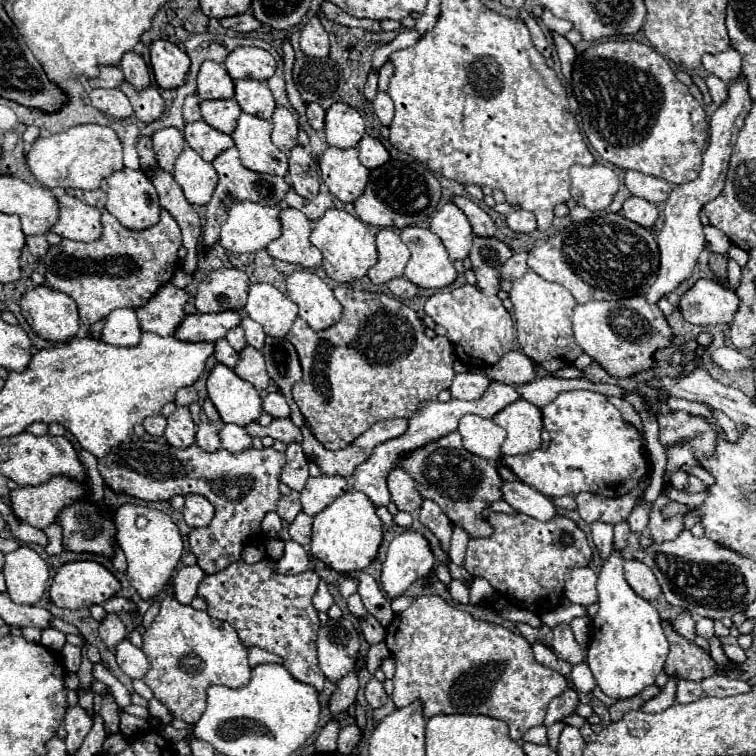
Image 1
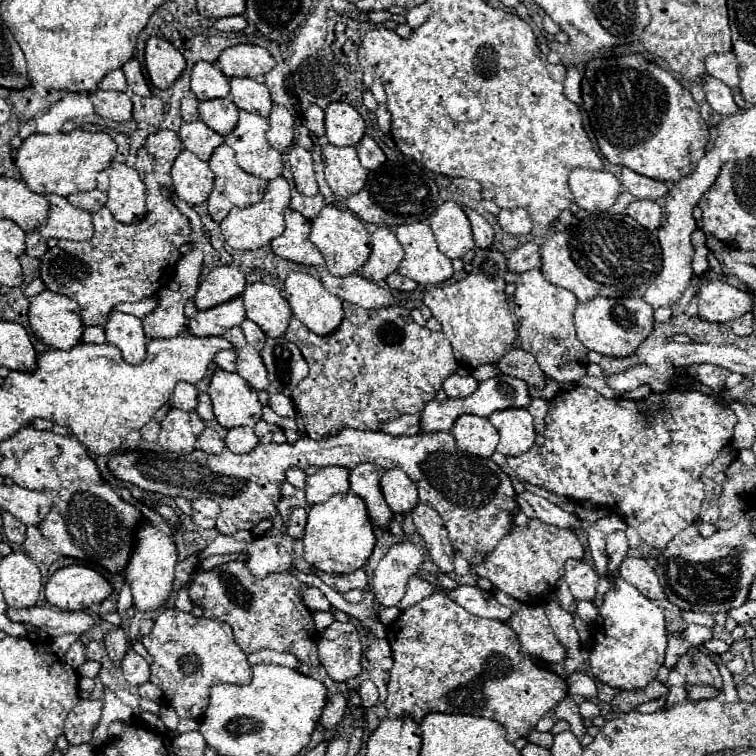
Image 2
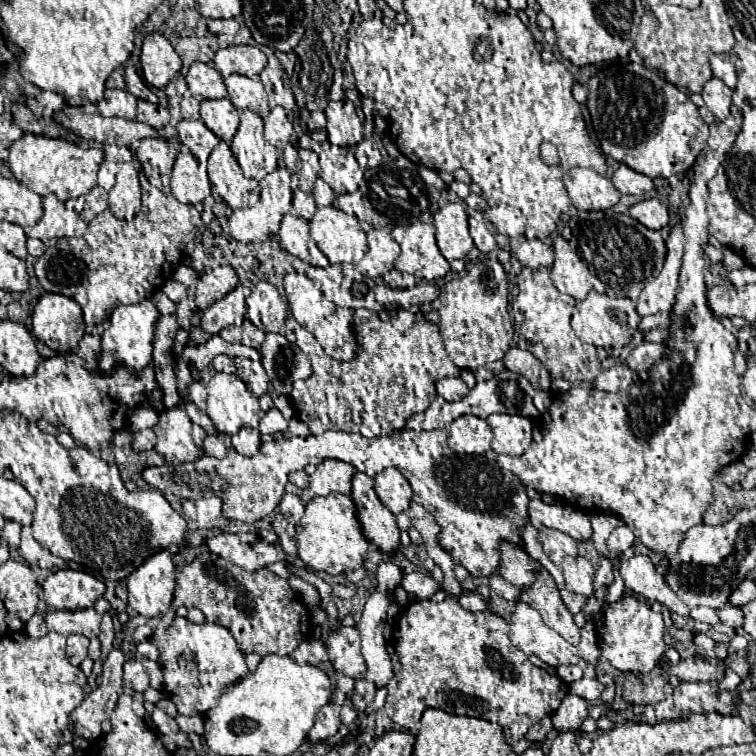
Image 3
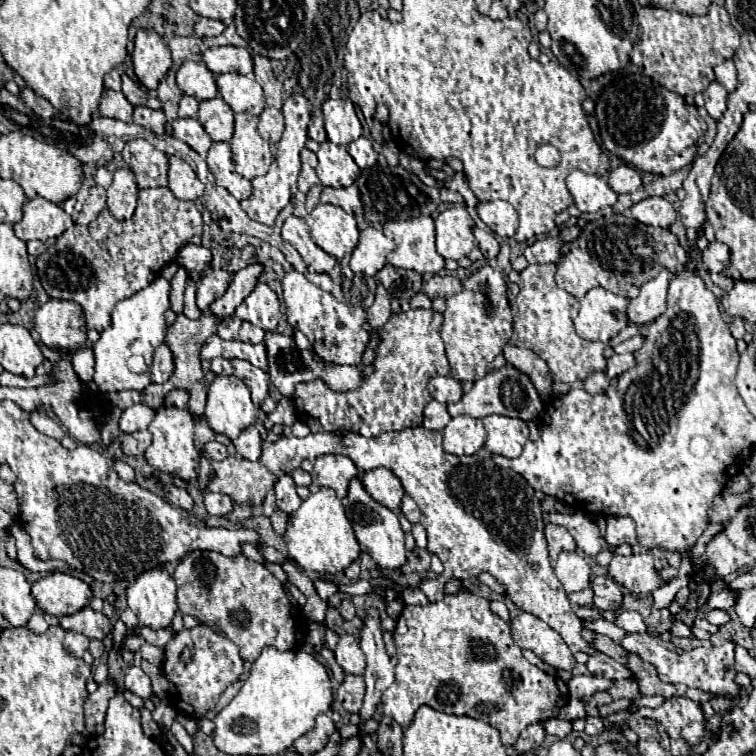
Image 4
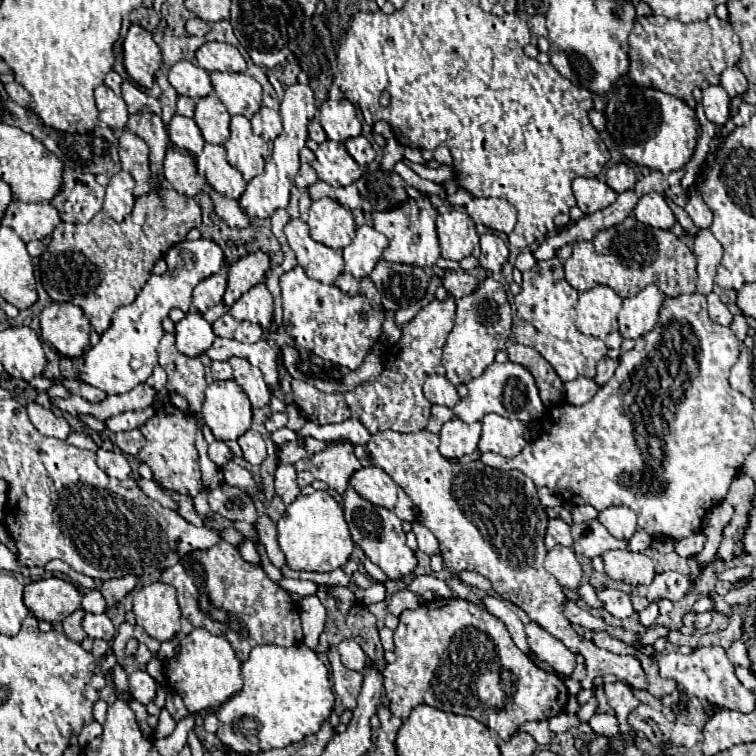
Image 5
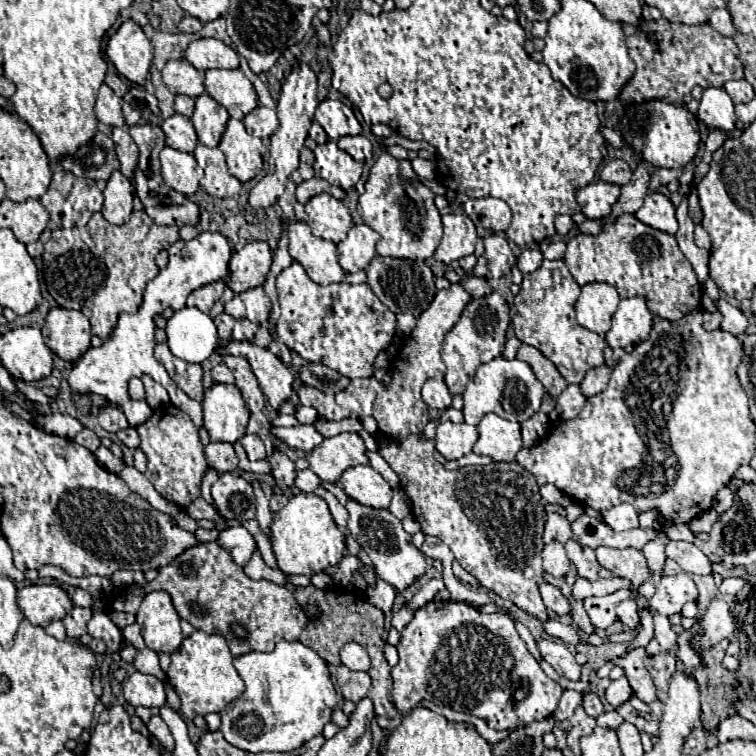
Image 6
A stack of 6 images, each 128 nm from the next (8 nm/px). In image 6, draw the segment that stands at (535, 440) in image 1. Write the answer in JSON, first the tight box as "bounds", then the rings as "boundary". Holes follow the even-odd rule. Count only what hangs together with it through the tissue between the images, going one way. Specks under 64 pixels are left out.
{"bounds":[472,414,522,462],"boundary":[[[486,414],[478,424],[478,442],[472,452],[488,456],[494,462],[514,462],[518,450],[522,448],[520,424],[504,420],[496,414]]]}

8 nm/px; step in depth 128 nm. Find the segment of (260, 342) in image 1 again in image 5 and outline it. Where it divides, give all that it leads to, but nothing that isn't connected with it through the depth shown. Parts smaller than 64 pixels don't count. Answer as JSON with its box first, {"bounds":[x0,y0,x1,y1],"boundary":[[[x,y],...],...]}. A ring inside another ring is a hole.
{"bounds":[234,322,262,344],"boundary":[[[240,322],[240,326],[236,328],[234,338],[236,338],[238,342],[246,342],[246,344],[258,342],[258,340],[262,338],[262,328],[260,328],[260,324],[252,324],[252,322]]]}

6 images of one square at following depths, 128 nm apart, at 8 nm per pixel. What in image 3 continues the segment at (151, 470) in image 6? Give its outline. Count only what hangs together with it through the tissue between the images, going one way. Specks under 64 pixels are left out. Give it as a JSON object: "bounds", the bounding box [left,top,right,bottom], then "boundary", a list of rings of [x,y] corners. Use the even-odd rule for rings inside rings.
{"bounds":[154,406,200,464],"boundary":[[[184,406],[160,412],[154,434],[158,438],[154,450],[170,464],[192,462],[200,456],[200,450],[192,442],[192,422]]]}

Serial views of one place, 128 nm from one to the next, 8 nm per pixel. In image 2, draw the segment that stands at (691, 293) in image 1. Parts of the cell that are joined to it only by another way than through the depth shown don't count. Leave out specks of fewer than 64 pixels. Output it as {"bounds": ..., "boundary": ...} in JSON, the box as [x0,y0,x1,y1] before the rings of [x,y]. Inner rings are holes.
{"bounds":[696,280,752,322],"boundary":[[[706,280],[696,296],[698,316],[708,322],[730,322],[752,310],[746,290],[738,290],[722,280]]]}

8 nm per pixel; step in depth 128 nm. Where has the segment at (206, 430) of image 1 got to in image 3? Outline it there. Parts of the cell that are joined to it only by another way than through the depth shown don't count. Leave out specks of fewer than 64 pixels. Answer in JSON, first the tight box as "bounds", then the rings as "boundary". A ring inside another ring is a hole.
{"bounds":[204,436,226,458],"boundary":[[[206,436],[204,452],[208,456],[214,456],[214,458],[224,458],[226,456],[226,446],[222,442],[222,436]]]}

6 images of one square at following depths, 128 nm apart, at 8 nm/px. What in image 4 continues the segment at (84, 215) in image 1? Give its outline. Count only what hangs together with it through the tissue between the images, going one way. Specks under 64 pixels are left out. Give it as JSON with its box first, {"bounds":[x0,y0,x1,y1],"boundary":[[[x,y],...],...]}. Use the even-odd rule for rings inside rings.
{"bounds":[12,198,72,242],"boundary":[[[44,198],[26,200],[22,208],[22,220],[12,228],[16,236],[24,242],[28,240],[46,240],[58,238],[66,228],[72,226],[70,216],[58,206]]]}

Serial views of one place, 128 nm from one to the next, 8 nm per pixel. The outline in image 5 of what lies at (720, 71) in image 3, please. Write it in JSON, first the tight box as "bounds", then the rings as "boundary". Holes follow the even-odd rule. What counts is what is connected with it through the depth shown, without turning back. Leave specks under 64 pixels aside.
{"bounds":[720,68,748,98],"boundary":[[[728,68],[726,72],[722,72],[720,86],[730,94],[730,98],[742,96],[742,94],[748,92],[748,82],[738,68]]]}

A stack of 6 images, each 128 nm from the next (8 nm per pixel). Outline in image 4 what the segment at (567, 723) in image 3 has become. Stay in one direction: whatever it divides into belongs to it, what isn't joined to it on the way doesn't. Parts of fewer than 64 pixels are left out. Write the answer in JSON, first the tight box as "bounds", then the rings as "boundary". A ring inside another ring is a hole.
{"bounds":[558,698,586,720],"boundary":[[[572,698],[562,710],[560,710],[560,714],[558,714],[558,718],[562,718],[562,720],[576,720],[576,718],[584,718],[586,715],[586,710],[584,710],[584,702],[582,700],[578,700],[578,698]]]}

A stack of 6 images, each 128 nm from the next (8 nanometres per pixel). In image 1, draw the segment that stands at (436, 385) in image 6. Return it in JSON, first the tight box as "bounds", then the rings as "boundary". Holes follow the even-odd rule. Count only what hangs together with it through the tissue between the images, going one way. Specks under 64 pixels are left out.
{"bounds":[450,372,490,400],"boundary":[[[478,372],[456,374],[450,386],[450,394],[452,398],[460,398],[460,400],[476,400],[486,392],[488,384],[490,380]]]}

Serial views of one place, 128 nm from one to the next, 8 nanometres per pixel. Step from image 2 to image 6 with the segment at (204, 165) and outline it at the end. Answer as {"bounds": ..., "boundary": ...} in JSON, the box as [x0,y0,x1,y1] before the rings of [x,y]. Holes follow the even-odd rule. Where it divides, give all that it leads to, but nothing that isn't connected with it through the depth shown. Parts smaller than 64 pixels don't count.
{"bounds":[160,146,204,196],"boundary":[[[166,146],[160,152],[160,164],[166,186],[184,196],[192,196],[198,190],[204,172],[200,172],[200,166],[196,164],[196,158],[192,154]]]}

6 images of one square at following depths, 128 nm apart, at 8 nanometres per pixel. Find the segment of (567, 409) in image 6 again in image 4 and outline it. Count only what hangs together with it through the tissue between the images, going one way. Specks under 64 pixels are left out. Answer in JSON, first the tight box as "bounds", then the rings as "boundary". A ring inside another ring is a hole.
{"bounds":[584,372,610,394],"boundary":[[[596,372],[596,374],[592,374],[592,376],[588,376],[584,380],[584,390],[590,392],[590,394],[600,394],[600,392],[604,392],[608,388],[608,384],[610,384],[610,380],[606,378],[606,374]]]}

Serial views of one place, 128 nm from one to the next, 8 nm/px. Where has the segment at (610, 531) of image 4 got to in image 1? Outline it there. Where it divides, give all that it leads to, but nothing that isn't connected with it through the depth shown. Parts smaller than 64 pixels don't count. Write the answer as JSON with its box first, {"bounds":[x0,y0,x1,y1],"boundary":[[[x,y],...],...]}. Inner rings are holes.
{"bounds":[588,522,668,700],"boundary":[[[626,522],[614,524],[614,552],[604,560],[598,574],[598,594],[600,610],[594,616],[594,640],[588,648],[588,666],[600,686],[600,690],[614,698],[624,700],[640,694],[646,686],[656,682],[668,658],[668,640],[662,630],[662,620],[654,606],[640,598],[624,580],[624,558],[620,550],[626,548],[626,538],[630,528]]]}

